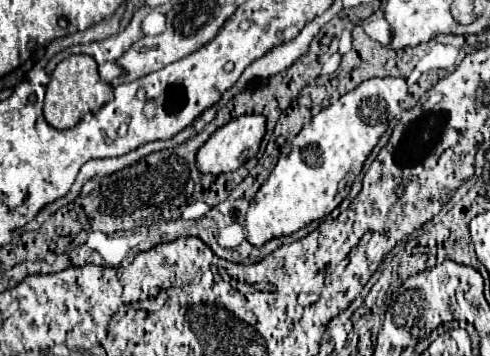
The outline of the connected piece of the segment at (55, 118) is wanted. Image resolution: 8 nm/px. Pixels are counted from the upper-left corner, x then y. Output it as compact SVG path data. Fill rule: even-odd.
M77 54L61 60L51 72L43 104L43 116L47 124L51 124L53 128L67 130L73 128L87 112L97 112L111 100L113 100L113 86L101 80L95 60L87 54Z

